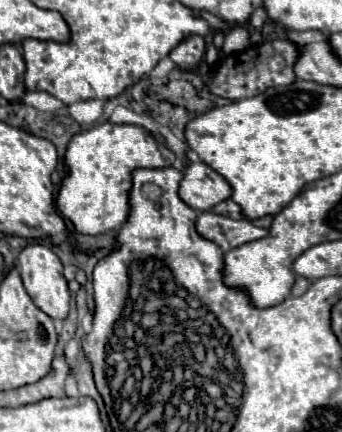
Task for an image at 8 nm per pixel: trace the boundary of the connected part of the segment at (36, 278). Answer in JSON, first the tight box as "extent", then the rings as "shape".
{"extent":[18,244,70,318],"shape":[[[28,244],[20,256],[18,256],[18,266],[20,266],[20,276],[24,282],[26,292],[30,294],[30,298],[34,300],[34,304],[46,312],[50,318],[66,318],[68,310],[70,310],[70,290],[68,290],[68,282],[62,276],[62,262],[60,258],[54,254],[52,248],[48,248],[46,244]]]}

